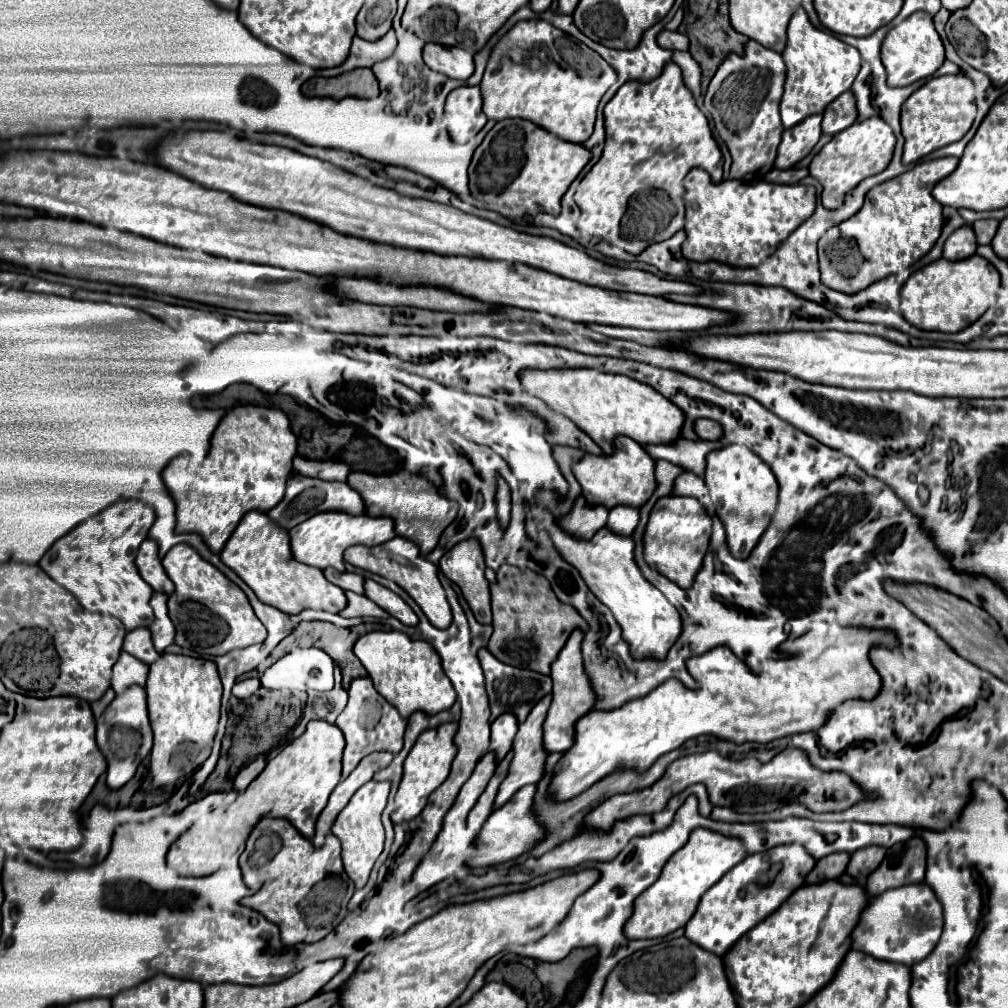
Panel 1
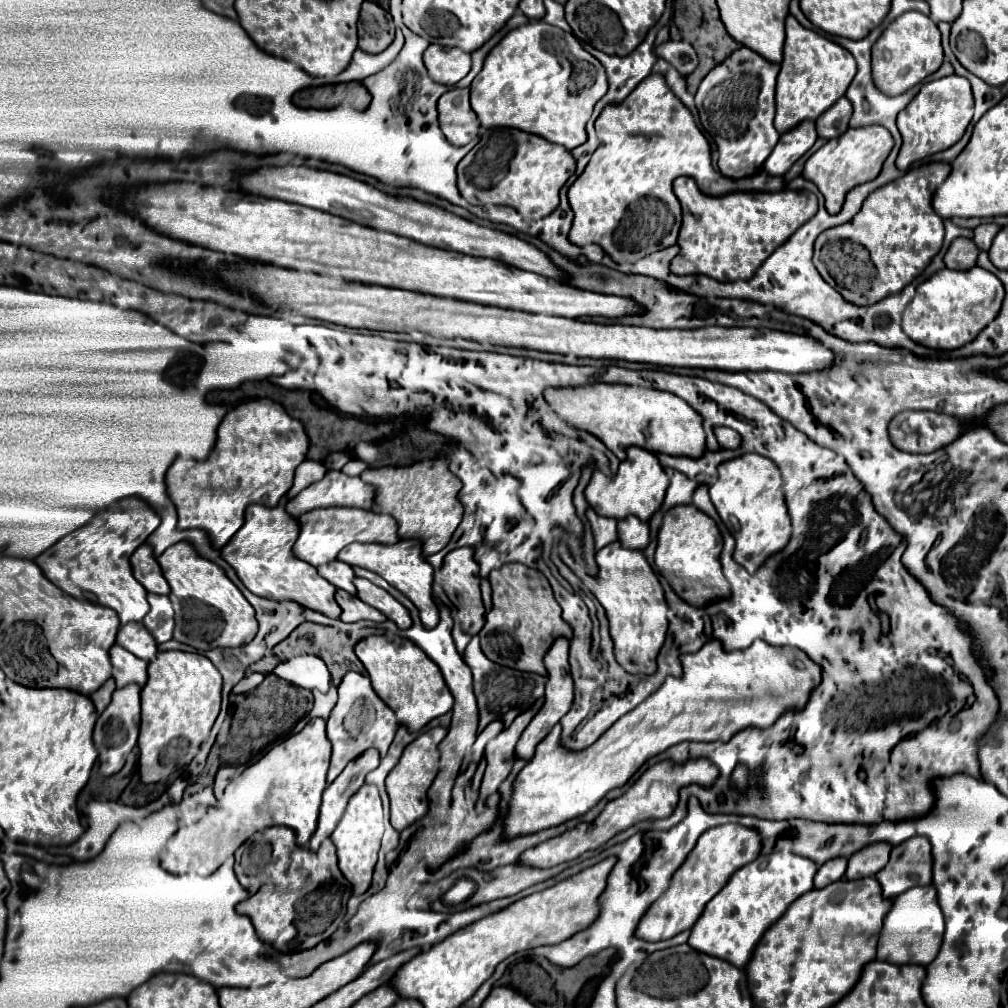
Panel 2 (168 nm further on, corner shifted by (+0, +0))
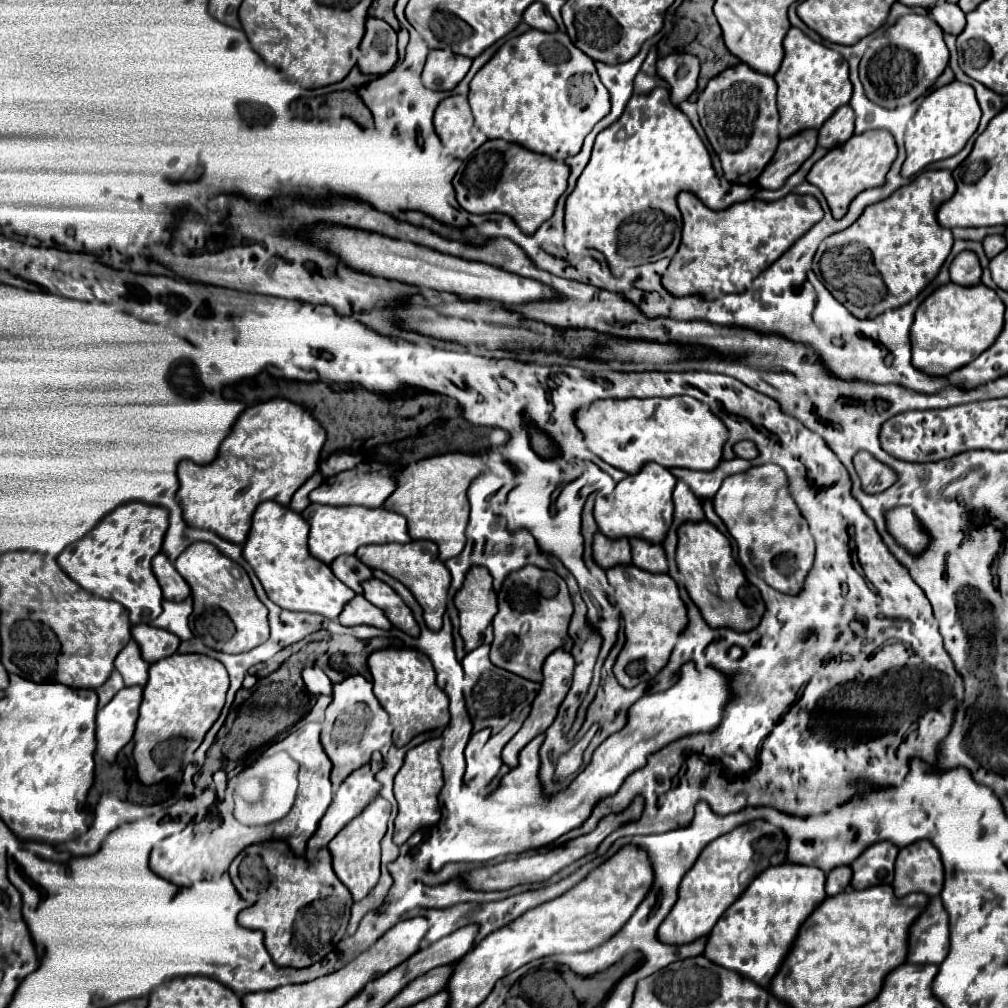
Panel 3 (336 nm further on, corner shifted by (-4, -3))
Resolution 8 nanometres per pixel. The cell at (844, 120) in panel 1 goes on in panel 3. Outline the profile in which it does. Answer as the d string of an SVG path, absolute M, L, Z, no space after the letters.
M849 105L839 107L829 121L823 123L819 129L819 145L825 149L833 149L841 143L845 143L853 135L853 123L855 123L855 113Z

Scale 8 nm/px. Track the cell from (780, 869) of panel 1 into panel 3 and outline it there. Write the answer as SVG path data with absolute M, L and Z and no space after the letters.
M795 863L769 867L725 911L723 919L717 921L707 939L705 957L769 989L793 947L799 927L825 897L825 873L817 871L817 867Z

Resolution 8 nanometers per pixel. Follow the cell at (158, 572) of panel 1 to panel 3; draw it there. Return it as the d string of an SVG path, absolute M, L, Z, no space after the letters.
M165 553L157 555L157 559L153 559L153 571L161 583L165 599L183 601L191 595L189 583L179 575L179 571L175 569L175 565L169 561L169 557Z

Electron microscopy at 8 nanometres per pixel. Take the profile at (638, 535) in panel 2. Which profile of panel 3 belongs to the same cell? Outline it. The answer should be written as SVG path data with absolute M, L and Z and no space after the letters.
M631 543L633 563L649 573L667 573L669 565L663 547L649 547L649 543Z

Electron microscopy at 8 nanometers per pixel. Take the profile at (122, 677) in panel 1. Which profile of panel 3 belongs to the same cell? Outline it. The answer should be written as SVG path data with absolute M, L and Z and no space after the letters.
M129 641L121 653L115 659L115 669L123 675L125 685L145 685L147 683L147 671L149 665L141 659L139 645L135 641Z

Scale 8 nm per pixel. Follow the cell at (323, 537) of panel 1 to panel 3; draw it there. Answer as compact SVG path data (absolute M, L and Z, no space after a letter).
M311 503L301 513L307 523L311 525L309 533L309 551L313 557L331 563L335 557L347 553L353 555L361 545L371 543L409 543L411 537L407 533L407 521L403 515L395 511L387 511L385 507L369 509L359 505L343 505L343 507L331 507L331 505L317 505Z

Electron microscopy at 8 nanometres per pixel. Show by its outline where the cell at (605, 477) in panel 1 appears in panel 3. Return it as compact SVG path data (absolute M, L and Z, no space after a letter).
M647 463L641 473L625 477L621 483L617 483L613 495L605 499L603 495L597 495L595 499L595 521L599 525L599 531L609 539L621 539L621 537L639 537L649 543L663 543L671 521L673 521L673 501L671 493L677 479L673 479L671 471L657 465Z

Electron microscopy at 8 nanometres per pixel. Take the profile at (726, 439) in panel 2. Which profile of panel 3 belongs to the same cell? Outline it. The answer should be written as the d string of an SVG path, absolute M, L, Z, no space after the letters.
M741 441L741 443L737 443L733 449L735 449L737 457L743 457L743 459L755 459L755 457L759 455L757 447L755 447L751 441Z

